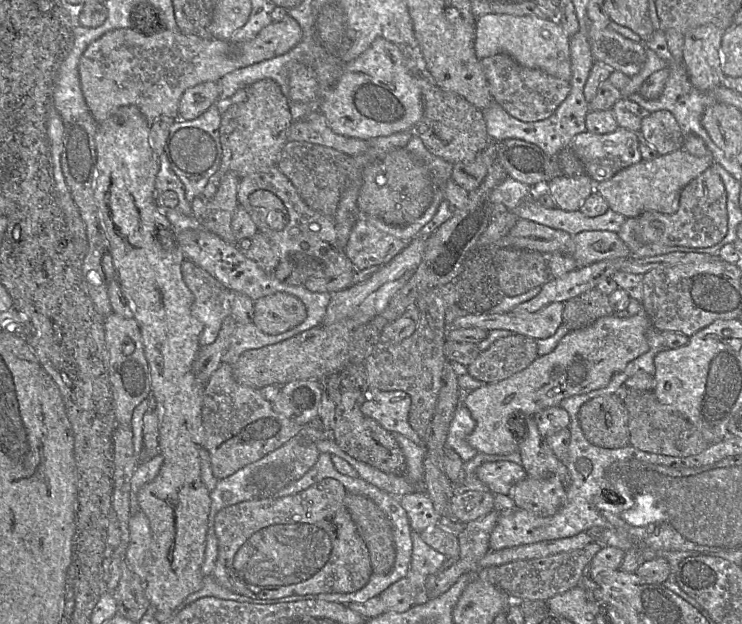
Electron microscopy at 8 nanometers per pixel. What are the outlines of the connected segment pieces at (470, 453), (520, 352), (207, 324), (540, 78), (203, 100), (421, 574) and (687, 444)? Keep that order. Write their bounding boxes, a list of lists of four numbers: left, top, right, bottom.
[[446,389,478,463],[467,334,538,383],[181,258,232,348],[480,53,570,122],[178,82,220,120],[406,531,447,605],[619,390,709,457]]

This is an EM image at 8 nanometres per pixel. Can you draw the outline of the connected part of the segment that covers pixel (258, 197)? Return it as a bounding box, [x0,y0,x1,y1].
[250,190,288,232]

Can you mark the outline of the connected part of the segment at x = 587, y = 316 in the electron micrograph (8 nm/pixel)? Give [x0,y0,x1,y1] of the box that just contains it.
[562,288,613,331]

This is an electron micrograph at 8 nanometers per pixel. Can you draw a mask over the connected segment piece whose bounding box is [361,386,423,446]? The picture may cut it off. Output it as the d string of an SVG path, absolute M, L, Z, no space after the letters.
M368 386L366 399L361 405L362 413L378 422L391 433L400 433L416 445L423 446L423 440L408 422L411 398L403 391L381 391Z

